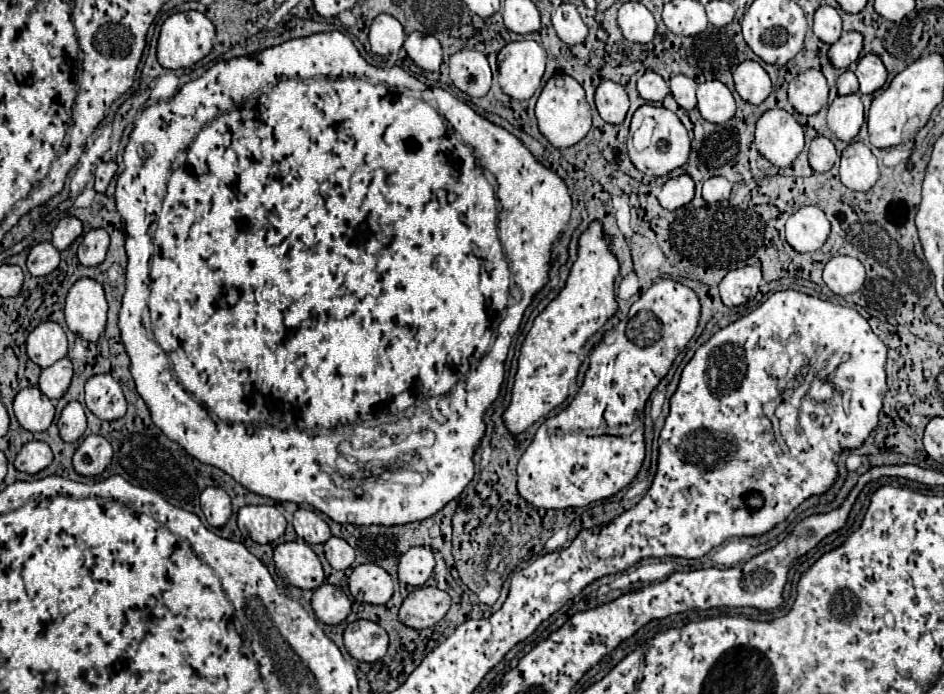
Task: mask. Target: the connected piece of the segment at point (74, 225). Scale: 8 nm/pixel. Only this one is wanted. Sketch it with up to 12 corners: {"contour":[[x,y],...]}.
{"contour":[[75,216],[63,218],[53,230],[51,244],[65,250],[79,238],[83,224]]}

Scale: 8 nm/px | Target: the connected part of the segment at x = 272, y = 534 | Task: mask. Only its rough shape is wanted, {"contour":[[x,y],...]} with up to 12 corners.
{"contour":[[243,506],[237,526],[259,544],[285,534],[273,506]]}

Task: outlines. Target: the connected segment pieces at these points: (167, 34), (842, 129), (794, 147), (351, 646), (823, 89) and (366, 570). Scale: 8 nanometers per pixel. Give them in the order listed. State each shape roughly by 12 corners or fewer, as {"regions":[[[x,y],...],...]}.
{"regions":[[[197,10],[161,26],[157,60],[193,66],[213,50],[215,26]],[[859,94],[837,96],[829,130],[851,142],[863,124]],[[785,110],[757,120],[755,146],[773,166],[803,150],[803,128]],[[369,620],[343,632],[345,650],[359,662],[385,656],[389,636]],[[805,70],[789,84],[799,114],[817,114],[829,86],[819,70]],[[377,564],[353,568],[349,592],[359,602],[385,604],[393,580]]]}

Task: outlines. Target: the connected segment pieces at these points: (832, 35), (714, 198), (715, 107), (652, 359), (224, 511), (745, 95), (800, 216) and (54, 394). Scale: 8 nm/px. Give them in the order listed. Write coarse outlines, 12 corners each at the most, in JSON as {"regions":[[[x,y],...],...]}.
{"regions":[[[817,8],[813,32],[825,44],[841,36],[841,16]],[[713,176],[703,184],[705,202],[721,202],[731,194],[731,182]],[[719,80],[699,84],[697,108],[707,122],[735,114],[735,98]],[[659,280],[599,342],[581,390],[519,460],[531,506],[617,494],[645,458],[645,402],[695,334]],[[205,488],[201,510],[211,526],[231,516],[231,498],[223,488]],[[745,60],[733,72],[739,96],[761,104],[771,90],[759,62]],[[803,206],[785,224],[797,252],[813,252],[829,236],[817,206]],[[69,358],[41,370],[39,388],[59,400],[73,376]]]}

